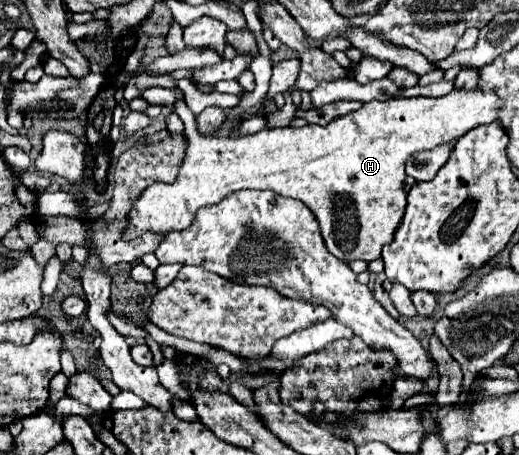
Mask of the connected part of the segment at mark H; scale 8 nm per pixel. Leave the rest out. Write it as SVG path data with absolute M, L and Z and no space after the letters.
M455 88L441 98L395 98L385 102L367 102L353 114L333 120L327 126L307 124L303 128L273 128L261 130L253 136L245 138L207 138L197 132L196 117L187 107L185 101L179 100L174 110L182 120L189 146L185 150L185 158L181 162L177 180L173 184L155 182L147 190L141 192L137 202L129 212L129 224L123 230L123 238L129 242L139 238L145 232L169 234L185 230L193 224L193 218L199 208L219 204L227 194L257 188L257 190L275 190L281 196L297 198L311 208L315 218L319 220L321 234L325 238L327 250L343 262L353 260L377 260L381 258L381 248L393 238L397 226L401 224L407 194L403 190L405 180L405 160L419 152L431 150L445 142L455 142L455 138L465 136L469 130L481 124L491 124L497 120L503 102L493 94L493 90L463 90Z

